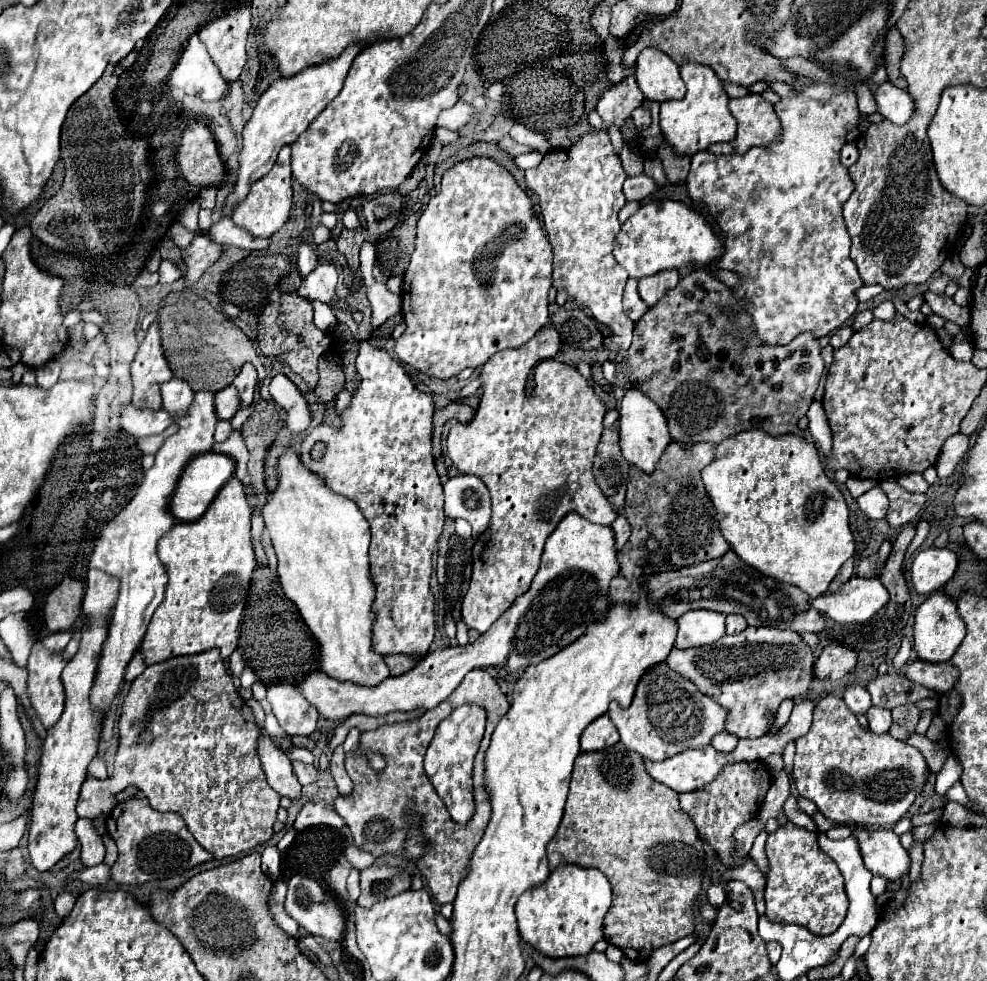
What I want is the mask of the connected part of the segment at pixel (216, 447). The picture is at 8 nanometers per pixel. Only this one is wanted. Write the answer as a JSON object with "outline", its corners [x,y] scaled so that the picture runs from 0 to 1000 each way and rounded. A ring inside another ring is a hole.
{"outline":[[[234,439],[232,448],[226,450],[226,452],[216,452],[216,460],[228,462],[228,464],[232,464],[234,468],[238,468],[238,472],[240,472],[238,484],[240,484],[246,492],[252,492],[252,486],[250,486],[252,460],[250,460],[250,456],[248,456],[248,452],[246,452],[242,439]]]}

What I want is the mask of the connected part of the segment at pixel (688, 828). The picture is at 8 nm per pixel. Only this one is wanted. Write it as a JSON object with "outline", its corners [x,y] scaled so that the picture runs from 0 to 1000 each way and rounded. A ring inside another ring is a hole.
{"outline":[[[631,757],[603,768],[589,768],[583,776],[581,792],[589,792],[589,796],[581,798],[568,841],[562,853],[554,859],[556,886],[583,880],[611,888],[621,908],[621,918],[611,939],[613,959],[631,967],[633,976],[639,980],[649,982],[666,965],[702,951],[702,925],[712,894],[712,859],[700,833],[688,823],[686,808],[676,800],[662,796],[653,786],[651,772],[637,766]]]}

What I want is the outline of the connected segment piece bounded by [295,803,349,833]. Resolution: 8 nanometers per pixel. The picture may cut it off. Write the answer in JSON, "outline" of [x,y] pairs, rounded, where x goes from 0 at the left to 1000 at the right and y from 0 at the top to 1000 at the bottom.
{"outline":[[[309,819],[307,825],[303,827],[299,843],[301,845],[309,845],[313,841],[331,841],[331,843],[341,843],[343,847],[352,847],[354,849],[350,837],[337,825],[333,825],[327,819]]]}

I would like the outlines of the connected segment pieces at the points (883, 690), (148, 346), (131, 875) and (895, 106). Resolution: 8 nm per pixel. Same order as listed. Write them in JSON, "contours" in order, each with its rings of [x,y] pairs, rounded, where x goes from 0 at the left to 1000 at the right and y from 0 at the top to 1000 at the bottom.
{"contours":[[[[901,684],[897,688],[887,688],[878,696],[878,704],[884,708],[884,719],[895,723],[905,723],[909,719],[929,717],[933,713],[949,710],[947,704],[941,704],[935,698],[919,694],[915,684]]],[[[155,327],[149,335],[147,346],[143,348],[139,362],[133,370],[133,386],[135,386],[135,409],[141,415],[149,415],[153,419],[161,419],[163,405],[161,392],[175,384],[169,366],[165,364],[163,344],[161,344],[161,327]]],[[[149,814],[121,819],[108,833],[108,849],[121,863],[121,876],[112,884],[114,898],[119,900],[145,902],[149,898],[171,896],[216,876],[216,872],[196,855],[181,829],[161,829],[153,825]]],[[[903,85],[891,87],[887,95],[887,103],[889,103],[891,115],[907,127],[917,127],[927,115],[925,99],[919,93],[909,91]]]]}

